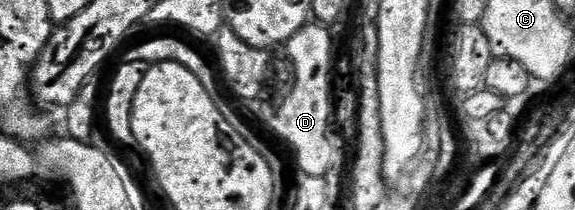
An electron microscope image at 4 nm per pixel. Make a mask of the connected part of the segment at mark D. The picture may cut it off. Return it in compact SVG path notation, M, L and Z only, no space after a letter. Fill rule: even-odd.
M311 21L284 44L294 66L294 88L278 107L274 131L294 150L294 159L306 175L326 175L338 159L338 139L330 118L334 103L330 100L330 74L334 71L334 43L330 40L331 28Z

